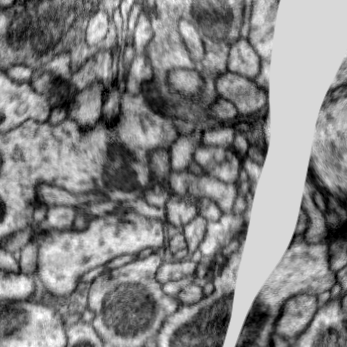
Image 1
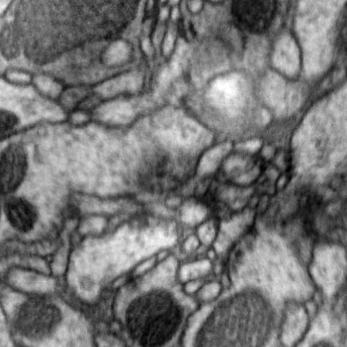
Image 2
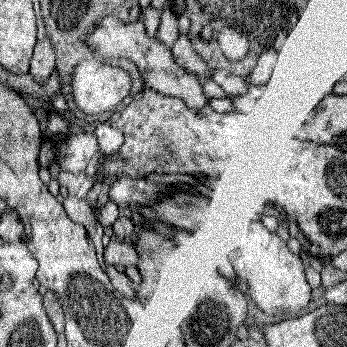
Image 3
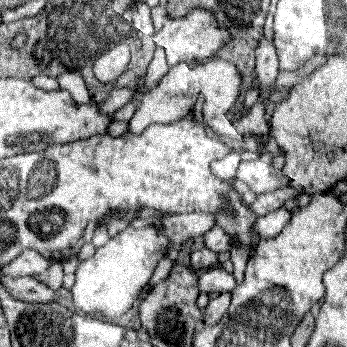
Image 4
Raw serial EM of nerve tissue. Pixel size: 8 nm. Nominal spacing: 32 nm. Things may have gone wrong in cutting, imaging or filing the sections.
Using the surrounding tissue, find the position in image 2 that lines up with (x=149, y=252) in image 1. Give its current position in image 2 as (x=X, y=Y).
(x=167, y=253)

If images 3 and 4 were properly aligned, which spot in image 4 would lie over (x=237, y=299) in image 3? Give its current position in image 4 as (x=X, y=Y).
(x=145, y=302)

